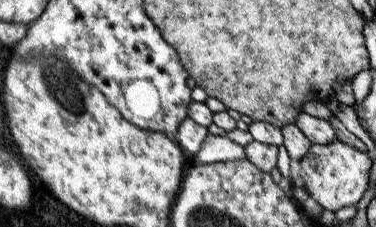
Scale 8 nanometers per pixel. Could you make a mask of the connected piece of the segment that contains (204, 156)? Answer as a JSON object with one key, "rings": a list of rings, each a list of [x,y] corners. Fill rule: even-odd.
{"rings":[[[209,134],[195,154],[197,164],[214,164],[245,158],[244,147],[227,136]]]}

